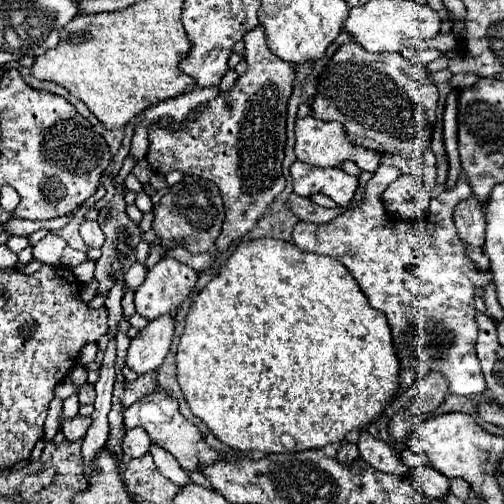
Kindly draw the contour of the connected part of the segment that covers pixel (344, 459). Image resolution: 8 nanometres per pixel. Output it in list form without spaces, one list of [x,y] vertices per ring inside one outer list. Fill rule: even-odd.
[[[343,442],[343,446],[337,450],[337,456],[335,456],[341,464],[353,464],[357,458],[359,458],[359,450],[355,444],[349,444],[349,442]]]

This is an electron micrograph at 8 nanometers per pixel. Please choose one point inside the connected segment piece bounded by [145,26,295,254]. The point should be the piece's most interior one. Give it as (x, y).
(237, 140)

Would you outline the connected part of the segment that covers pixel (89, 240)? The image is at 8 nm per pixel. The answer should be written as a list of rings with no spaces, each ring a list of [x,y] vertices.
[[[83,220],[83,224],[81,224],[79,230],[81,230],[81,236],[83,236],[83,240],[85,240],[85,244],[89,248],[101,248],[101,244],[103,244],[103,232],[101,232],[97,220]]]

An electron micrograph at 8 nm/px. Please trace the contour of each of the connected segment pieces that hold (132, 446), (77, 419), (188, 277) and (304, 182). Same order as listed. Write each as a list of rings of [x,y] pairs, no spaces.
[[[139,426],[127,430],[123,436],[123,444],[121,444],[125,458],[139,458],[149,452],[149,446],[151,446],[151,438]]]
[[[77,414],[77,416],[69,418],[69,420],[65,420],[61,430],[63,430],[63,434],[65,434],[67,440],[79,440],[79,438],[85,436],[85,432],[87,432],[89,426],[91,426],[91,418]]]
[[[163,256],[147,270],[145,282],[135,292],[135,306],[141,316],[155,320],[161,314],[175,314],[181,302],[191,294],[197,282],[197,272],[171,256]]]
[[[299,160],[291,166],[291,176],[295,194],[311,196],[315,192],[321,192],[335,200],[337,206],[347,206],[359,186],[355,176],[349,176],[339,168],[317,168]]]

